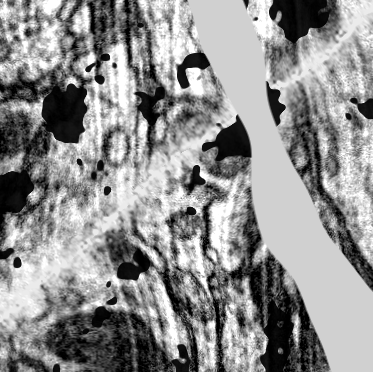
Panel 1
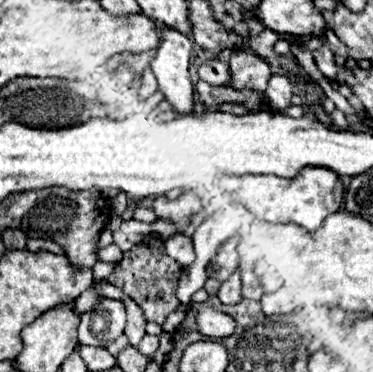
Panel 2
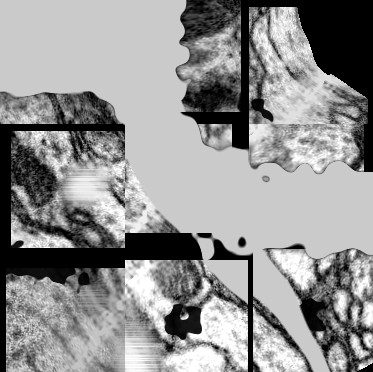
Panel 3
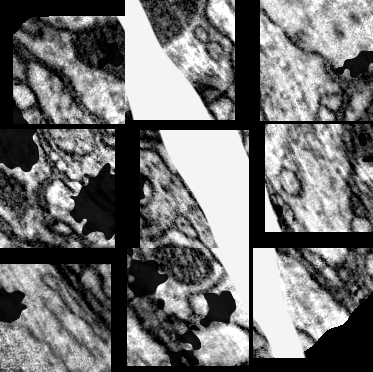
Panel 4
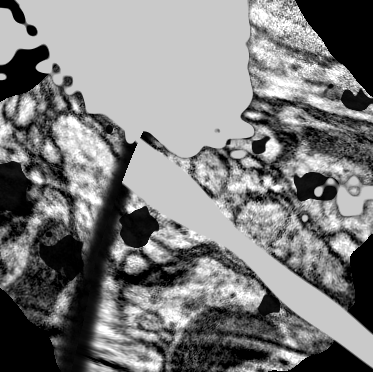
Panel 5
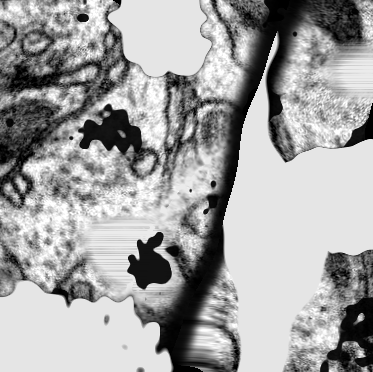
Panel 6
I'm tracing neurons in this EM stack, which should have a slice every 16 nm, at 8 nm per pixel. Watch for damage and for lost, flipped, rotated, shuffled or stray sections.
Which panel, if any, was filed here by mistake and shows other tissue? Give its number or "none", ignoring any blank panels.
2

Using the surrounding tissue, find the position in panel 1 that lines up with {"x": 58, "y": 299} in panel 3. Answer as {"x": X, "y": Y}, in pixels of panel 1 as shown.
{"x": 357, "y": 151}

